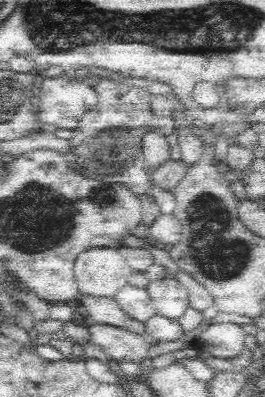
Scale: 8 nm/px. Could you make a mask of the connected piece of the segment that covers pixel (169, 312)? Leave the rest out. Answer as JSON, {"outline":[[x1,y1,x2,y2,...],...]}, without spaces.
{"outline":[[175,277,149,280,146,291,156,313,163,317,178,320,189,309,188,291]]}

